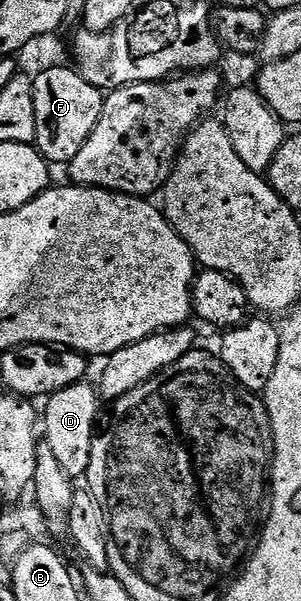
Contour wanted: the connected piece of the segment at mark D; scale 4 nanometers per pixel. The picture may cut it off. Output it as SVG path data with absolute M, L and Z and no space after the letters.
M83 381L70 388L62 388L62 392L53 394L47 399L48 407L42 410L43 441L50 444L50 452L54 452L58 464L62 464L62 472L66 472L73 480L83 479L87 475L92 440L98 433L96 417L100 414L102 399L97 387L88 385L87 381Z

